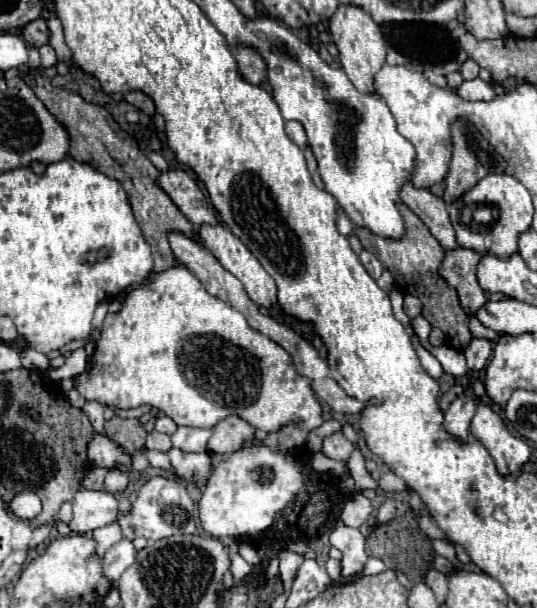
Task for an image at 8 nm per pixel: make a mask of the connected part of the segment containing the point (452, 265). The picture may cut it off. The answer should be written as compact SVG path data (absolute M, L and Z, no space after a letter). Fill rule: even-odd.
M458 247L446 251L439 268L439 274L456 289L462 309L468 315L474 315L488 301L476 279L476 265L480 257L482 255L472 249Z

